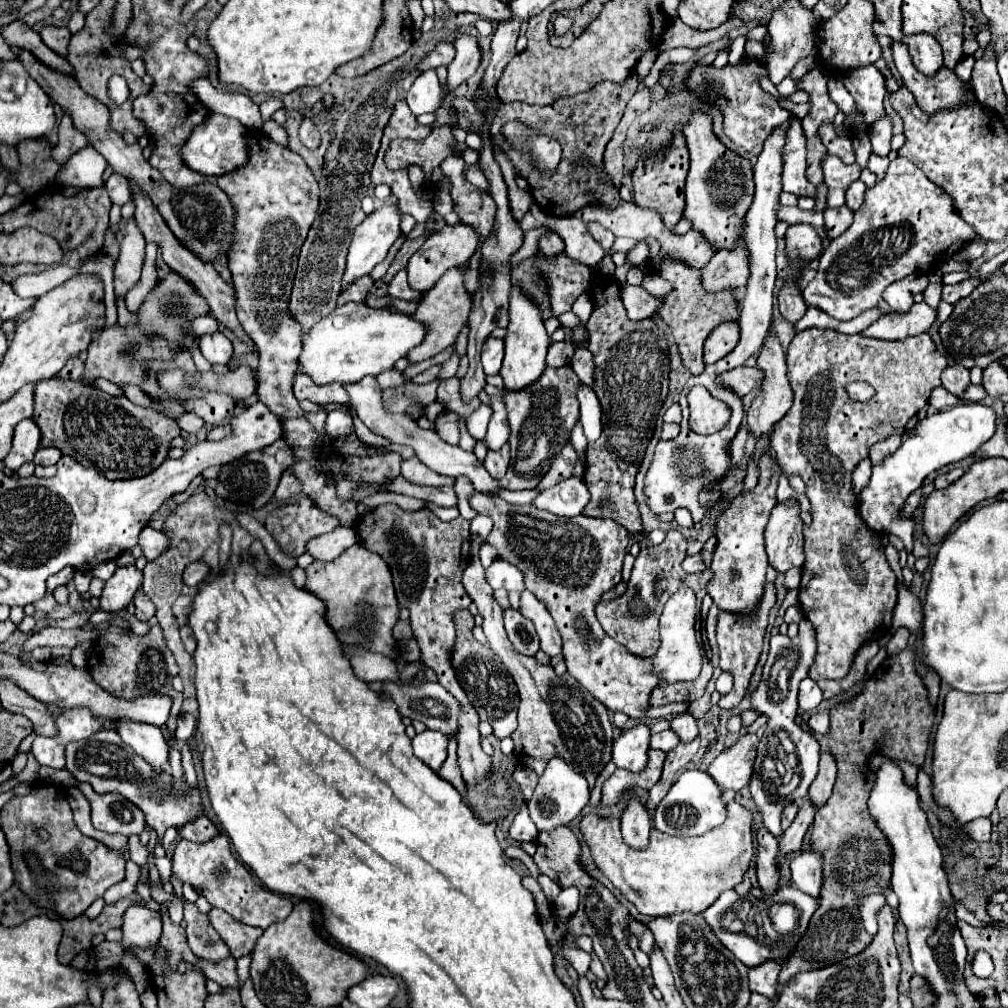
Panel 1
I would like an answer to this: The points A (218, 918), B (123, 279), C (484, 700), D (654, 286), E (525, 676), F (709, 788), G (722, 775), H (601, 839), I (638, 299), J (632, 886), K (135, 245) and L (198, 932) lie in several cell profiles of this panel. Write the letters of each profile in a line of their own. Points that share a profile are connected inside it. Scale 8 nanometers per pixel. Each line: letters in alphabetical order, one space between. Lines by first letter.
A
B K
C
D
E
F
G
H J
I
L

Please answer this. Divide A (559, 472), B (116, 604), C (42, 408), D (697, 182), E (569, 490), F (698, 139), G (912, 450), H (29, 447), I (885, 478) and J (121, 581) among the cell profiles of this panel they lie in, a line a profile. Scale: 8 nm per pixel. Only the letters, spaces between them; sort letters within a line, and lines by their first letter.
A
B J
C
D F
E
G I
H

